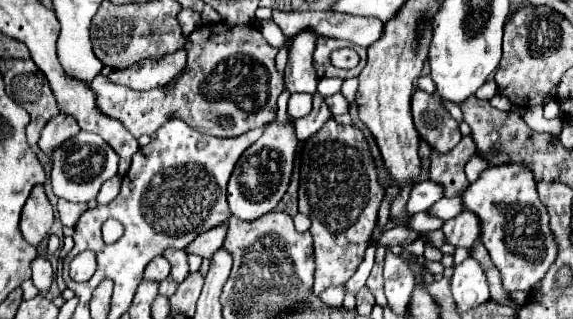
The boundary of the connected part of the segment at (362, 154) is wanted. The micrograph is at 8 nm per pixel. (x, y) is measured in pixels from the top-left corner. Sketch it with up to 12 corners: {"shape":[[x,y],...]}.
{"shape":[[358,127],[300,149],[314,295],[364,259],[384,187]]}

